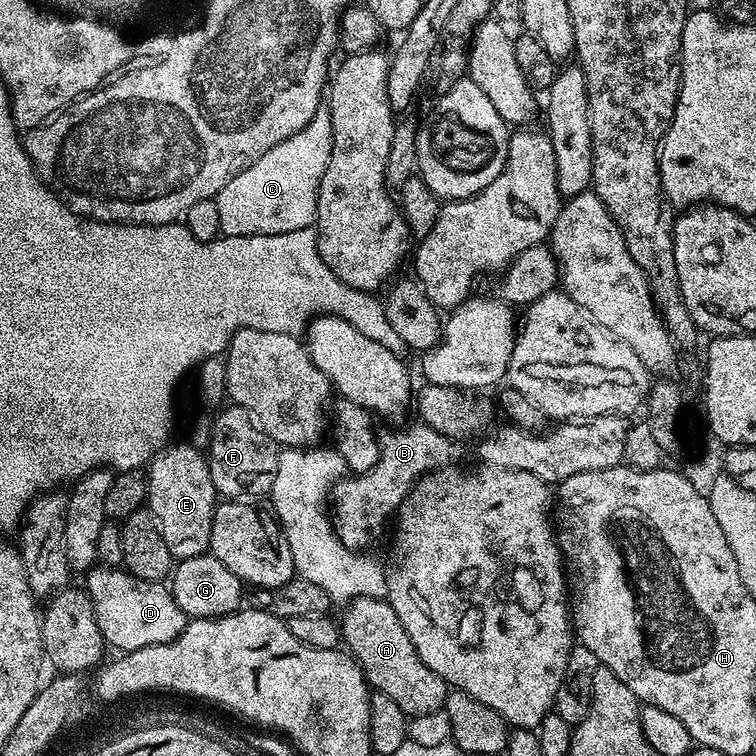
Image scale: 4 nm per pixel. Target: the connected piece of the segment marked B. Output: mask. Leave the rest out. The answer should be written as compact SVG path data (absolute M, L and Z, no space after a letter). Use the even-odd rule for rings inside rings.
M414 422L409 428L381 431L379 437L380 457L374 470L363 474L345 475L330 493L336 537L347 548L353 550L367 549L364 547L371 542L372 532L378 531L387 520L389 523L395 517L404 497L421 476L451 461L448 459L452 456L453 441L442 433L436 432L428 424Z

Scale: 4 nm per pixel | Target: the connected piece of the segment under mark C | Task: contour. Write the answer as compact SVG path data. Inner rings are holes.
M321 106L298 134L266 150L262 158L222 186L214 198L219 231L226 236L265 236L312 228L316 223L318 186L330 162L331 149L332 119L327 107Z

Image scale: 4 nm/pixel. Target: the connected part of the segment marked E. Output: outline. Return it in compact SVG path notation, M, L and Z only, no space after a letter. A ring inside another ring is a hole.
M191 442L169 443L152 457L146 468L147 511L156 519L166 550L177 561L203 556L209 551L212 519L216 513L218 493L210 478L208 457Z

